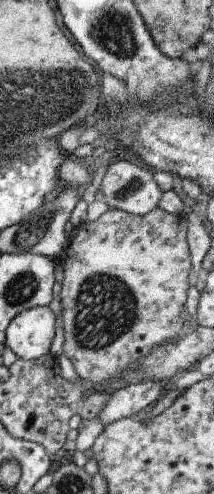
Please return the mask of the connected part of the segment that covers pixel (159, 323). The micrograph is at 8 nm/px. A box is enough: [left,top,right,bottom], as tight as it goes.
[59,208,191,390]

